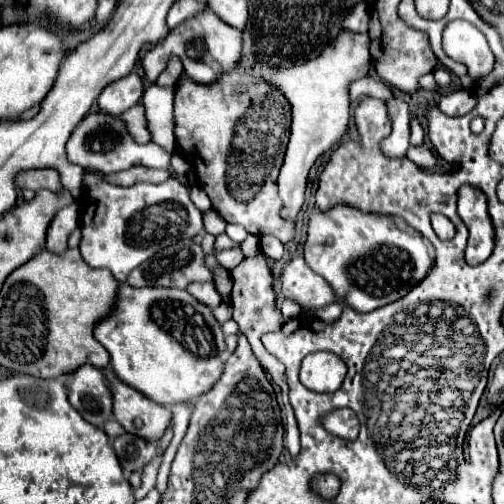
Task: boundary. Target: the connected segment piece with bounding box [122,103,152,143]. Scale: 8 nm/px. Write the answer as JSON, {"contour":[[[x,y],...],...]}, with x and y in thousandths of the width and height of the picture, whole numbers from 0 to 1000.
{"contour":[[[274,204],[262,216],[254,216],[250,224],[242,224],[242,240],[250,240],[254,260],[262,264],[262,272],[274,284],[298,284],[302,280],[302,268],[298,268],[294,252],[290,252],[290,228],[286,228],[282,204]]]}

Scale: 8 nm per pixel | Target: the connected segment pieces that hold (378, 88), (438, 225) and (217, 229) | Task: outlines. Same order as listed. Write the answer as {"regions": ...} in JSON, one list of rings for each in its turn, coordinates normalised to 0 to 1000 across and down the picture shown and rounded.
{"regions":[[[[718,153],[706,165],[694,165],[694,196],[714,196],[718,188],[730,192],[774,192],[774,177],[766,173],[766,165],[746,161],[742,153]]],[[[855,425],[855,444],[875,476],[893,476],[905,462],[901,444],[875,425]]],[[[417,415],[417,419],[409,419],[405,423],[405,450],[409,450],[409,458],[417,462],[417,466],[437,466],[437,462],[444,462],[444,454],[448,454],[448,438],[425,419],[425,415]]]]}

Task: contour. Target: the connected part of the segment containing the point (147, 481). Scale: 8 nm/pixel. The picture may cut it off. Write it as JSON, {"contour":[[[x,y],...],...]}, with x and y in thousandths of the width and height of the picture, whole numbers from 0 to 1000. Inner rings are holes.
{"contour":[[[313,887],[317,903],[308,907],[290,927],[284,931],[280,942],[280,964],[266,972],[266,986],[270,992],[286,988],[298,972],[308,966],[310,946],[313,931],[321,919],[323,895]]]}

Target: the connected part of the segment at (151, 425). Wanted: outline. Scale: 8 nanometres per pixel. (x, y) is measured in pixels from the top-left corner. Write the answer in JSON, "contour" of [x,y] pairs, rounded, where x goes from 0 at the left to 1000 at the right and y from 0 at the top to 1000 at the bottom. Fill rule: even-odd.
{"contour":[[[202,732],[218,752],[218,768],[226,780],[226,831],[262,863],[274,863],[298,879],[310,879],[341,835],[337,812],[302,800],[278,776],[238,760],[230,744],[214,732]]]}

